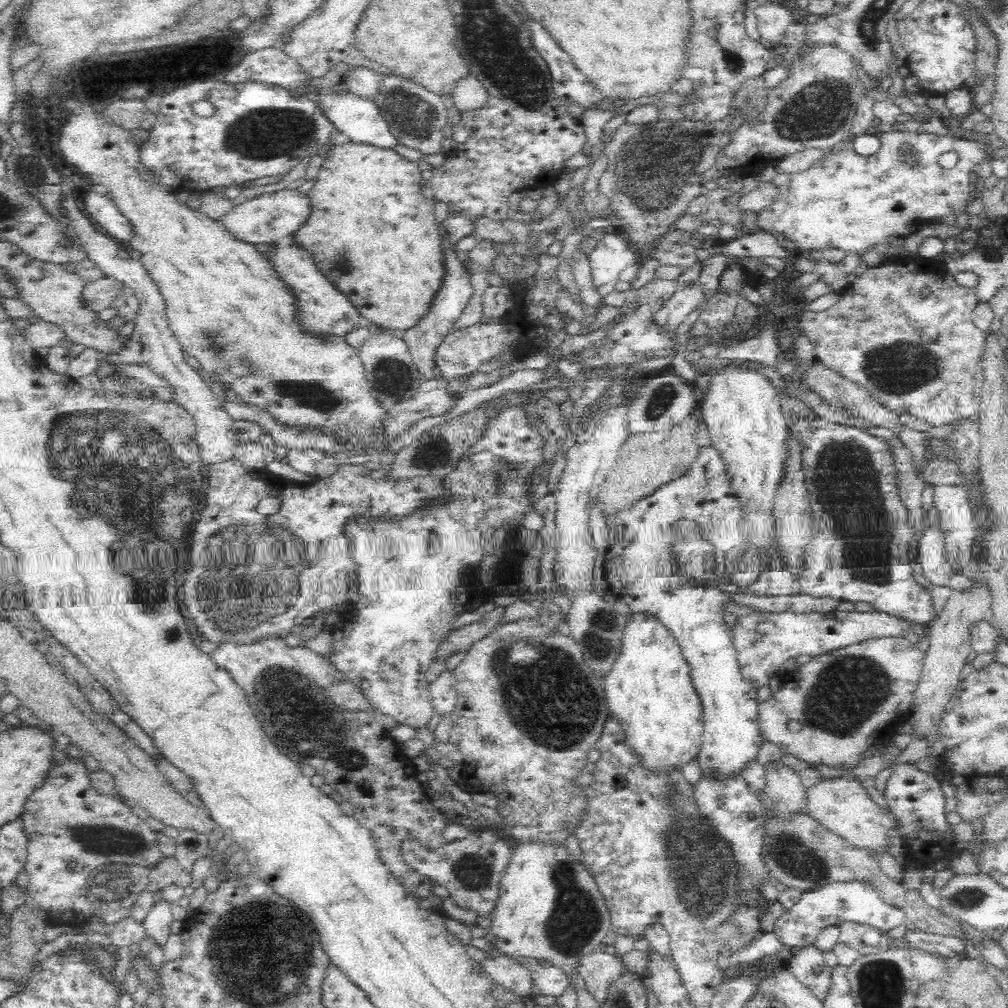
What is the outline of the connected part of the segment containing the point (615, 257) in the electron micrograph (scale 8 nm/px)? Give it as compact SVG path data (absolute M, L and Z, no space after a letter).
M608 230L600 242L588 254L591 278L596 288L612 280L618 280L620 273L632 266L636 255L624 236Z

